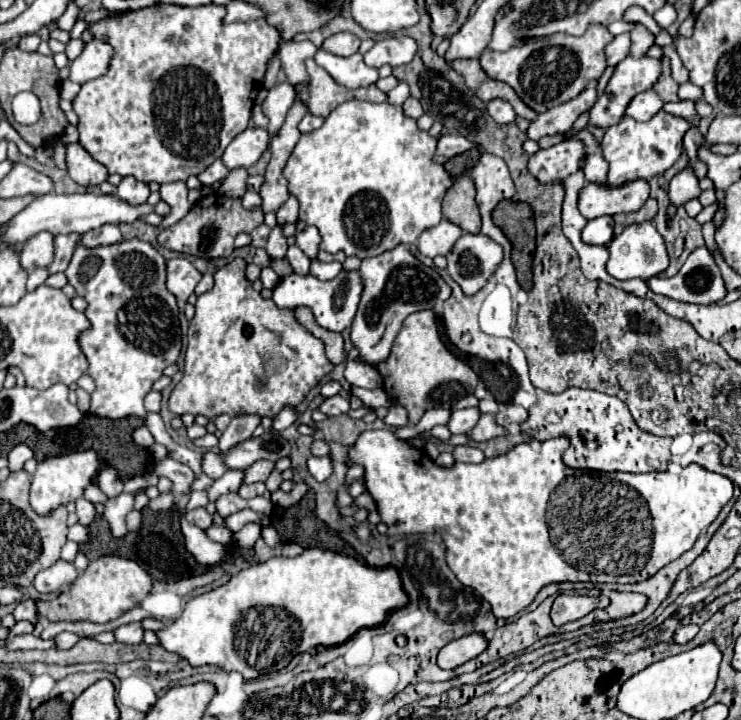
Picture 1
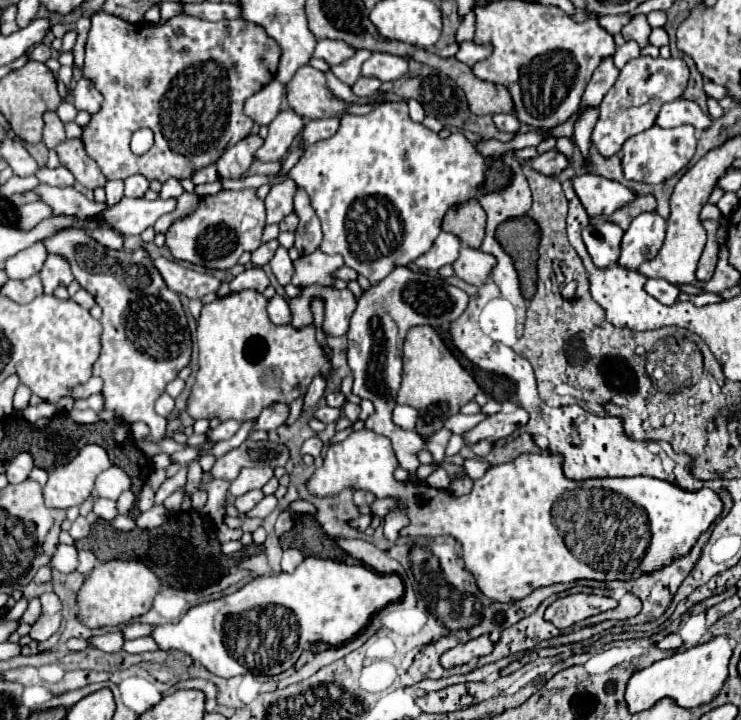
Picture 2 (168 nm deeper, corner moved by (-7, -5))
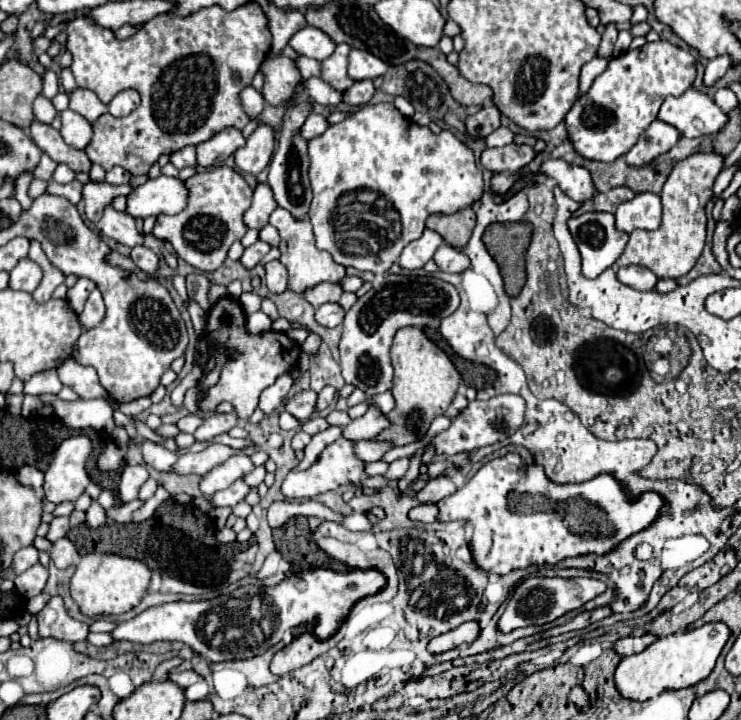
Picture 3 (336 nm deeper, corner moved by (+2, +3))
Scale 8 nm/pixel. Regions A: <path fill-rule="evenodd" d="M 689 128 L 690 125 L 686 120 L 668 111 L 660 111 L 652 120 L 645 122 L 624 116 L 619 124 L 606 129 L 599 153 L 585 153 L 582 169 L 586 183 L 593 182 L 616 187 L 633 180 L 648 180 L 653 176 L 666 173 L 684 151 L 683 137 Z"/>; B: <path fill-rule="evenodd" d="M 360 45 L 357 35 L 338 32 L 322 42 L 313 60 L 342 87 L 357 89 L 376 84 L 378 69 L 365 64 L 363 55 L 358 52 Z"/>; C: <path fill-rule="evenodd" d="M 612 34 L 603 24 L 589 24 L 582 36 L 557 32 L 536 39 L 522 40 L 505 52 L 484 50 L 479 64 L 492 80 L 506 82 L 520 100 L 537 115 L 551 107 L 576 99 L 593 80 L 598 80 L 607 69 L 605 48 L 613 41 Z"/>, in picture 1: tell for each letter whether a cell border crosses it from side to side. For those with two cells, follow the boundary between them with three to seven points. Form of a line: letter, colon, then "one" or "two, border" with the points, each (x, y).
A: two, border (601, 150), (601, 155), (607, 164), (606, 179), (608, 183)
B: two, border (319, 48), (342, 56), (347, 56), (357, 51)
C: one

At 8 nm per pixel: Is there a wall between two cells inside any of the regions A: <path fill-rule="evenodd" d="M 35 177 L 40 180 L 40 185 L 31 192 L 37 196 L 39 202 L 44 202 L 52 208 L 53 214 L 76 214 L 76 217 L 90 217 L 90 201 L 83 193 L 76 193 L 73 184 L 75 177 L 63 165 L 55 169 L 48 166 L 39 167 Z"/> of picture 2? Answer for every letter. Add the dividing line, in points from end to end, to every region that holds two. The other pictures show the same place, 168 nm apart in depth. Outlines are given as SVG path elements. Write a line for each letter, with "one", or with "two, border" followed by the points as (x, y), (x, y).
A: two, border (41, 182), (57, 185), (72, 186)

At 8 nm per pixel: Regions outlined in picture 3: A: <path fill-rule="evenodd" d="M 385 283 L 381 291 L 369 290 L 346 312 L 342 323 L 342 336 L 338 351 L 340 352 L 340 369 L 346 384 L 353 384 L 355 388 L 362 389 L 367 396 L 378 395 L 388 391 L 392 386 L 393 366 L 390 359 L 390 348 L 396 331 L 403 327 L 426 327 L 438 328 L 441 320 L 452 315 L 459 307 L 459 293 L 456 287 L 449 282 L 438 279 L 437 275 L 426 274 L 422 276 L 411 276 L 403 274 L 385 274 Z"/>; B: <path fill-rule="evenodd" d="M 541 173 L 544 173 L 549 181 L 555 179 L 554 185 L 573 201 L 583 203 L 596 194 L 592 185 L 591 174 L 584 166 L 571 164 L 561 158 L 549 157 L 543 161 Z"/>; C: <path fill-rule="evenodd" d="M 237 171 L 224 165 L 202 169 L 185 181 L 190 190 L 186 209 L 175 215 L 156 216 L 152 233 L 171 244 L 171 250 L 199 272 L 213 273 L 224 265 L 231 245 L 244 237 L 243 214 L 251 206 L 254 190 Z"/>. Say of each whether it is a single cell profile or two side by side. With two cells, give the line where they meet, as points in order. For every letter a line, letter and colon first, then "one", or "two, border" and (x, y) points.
A: one
B: one
C: one

